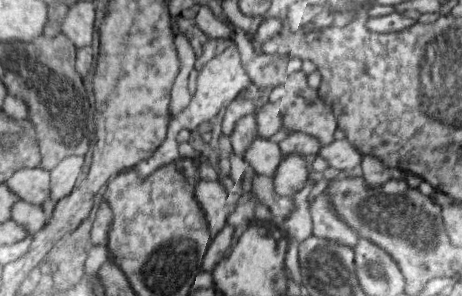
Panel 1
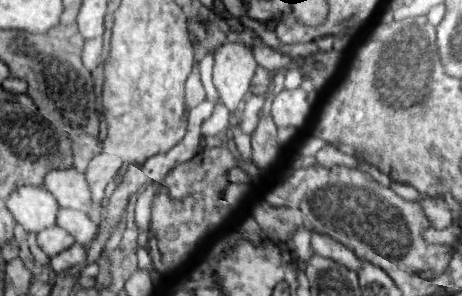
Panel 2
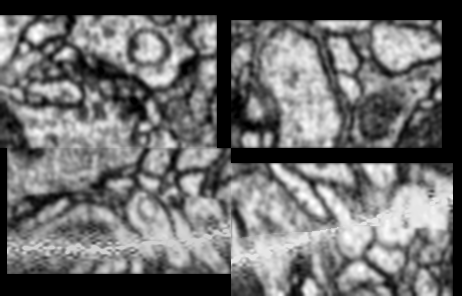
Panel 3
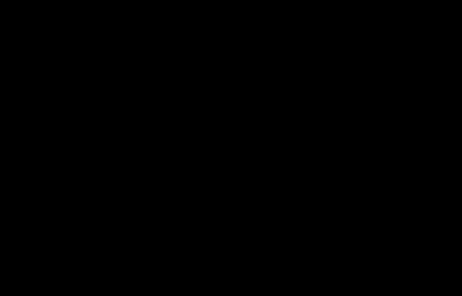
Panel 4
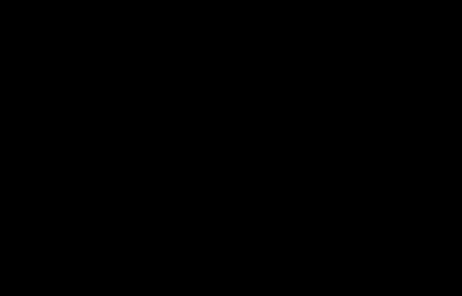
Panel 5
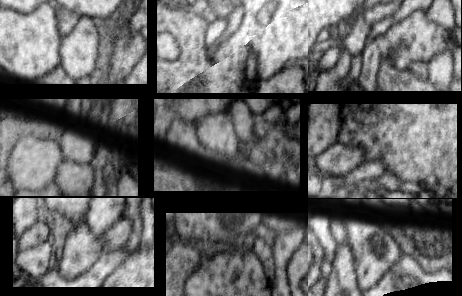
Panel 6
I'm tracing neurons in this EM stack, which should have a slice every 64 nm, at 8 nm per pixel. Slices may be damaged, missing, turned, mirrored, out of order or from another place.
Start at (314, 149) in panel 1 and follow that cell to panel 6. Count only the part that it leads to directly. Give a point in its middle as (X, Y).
(338, 160)

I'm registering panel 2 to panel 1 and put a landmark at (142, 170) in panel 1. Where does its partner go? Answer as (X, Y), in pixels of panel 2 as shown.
(153, 167)

